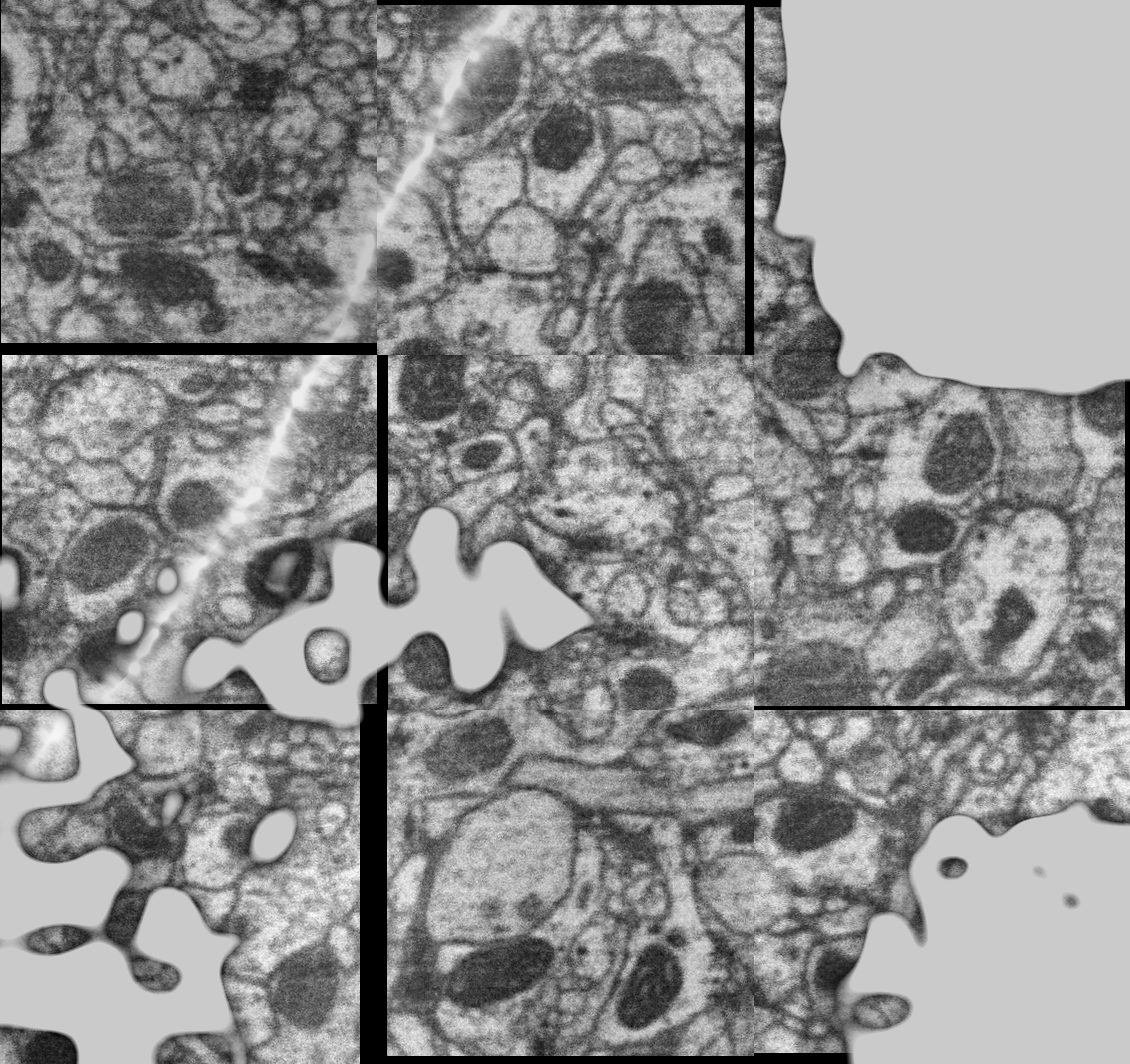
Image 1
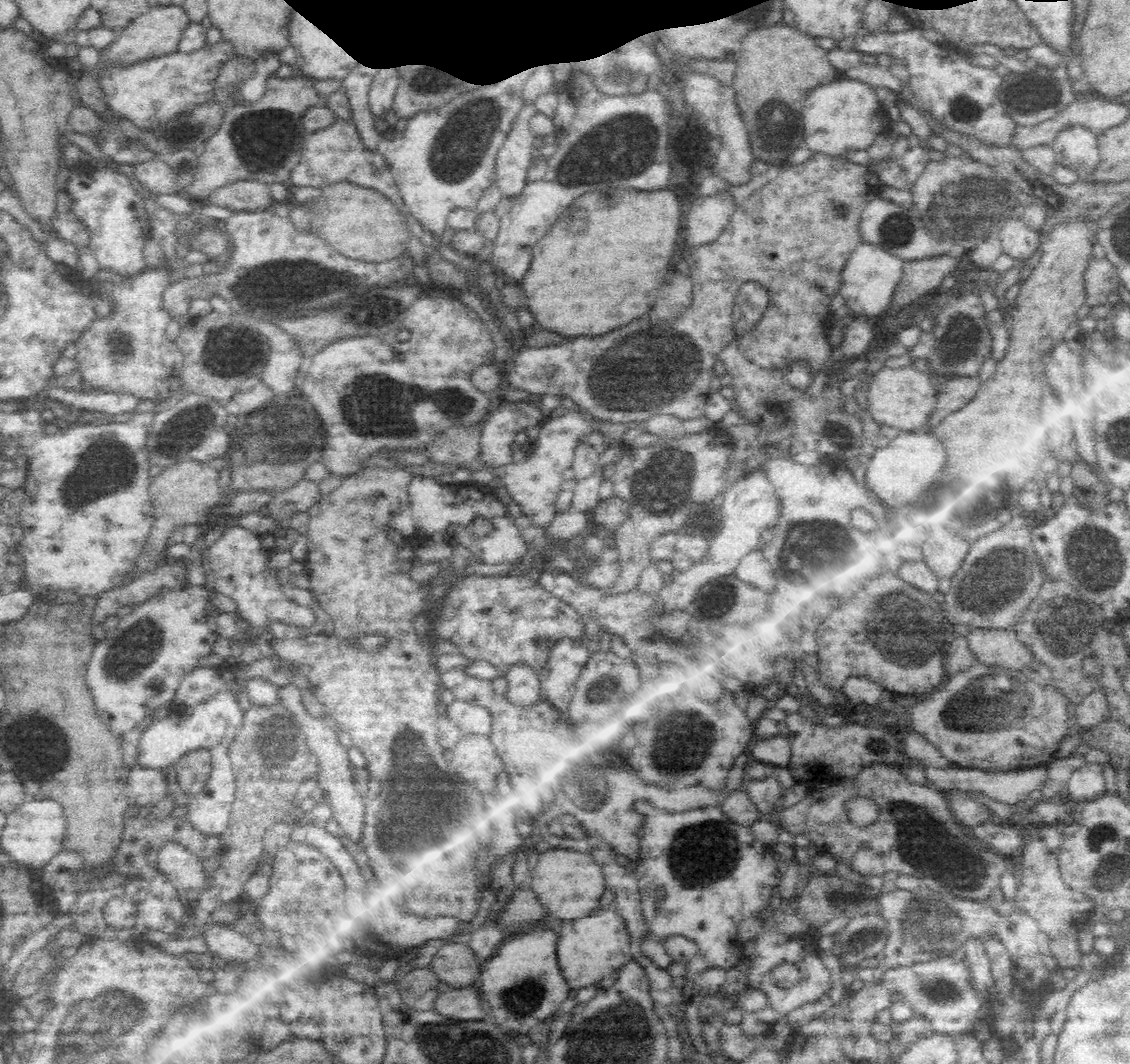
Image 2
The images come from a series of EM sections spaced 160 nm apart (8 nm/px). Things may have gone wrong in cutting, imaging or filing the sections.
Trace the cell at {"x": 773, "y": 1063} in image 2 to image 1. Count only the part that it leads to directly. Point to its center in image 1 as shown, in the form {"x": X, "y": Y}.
{"x": 337, "y": 55}

